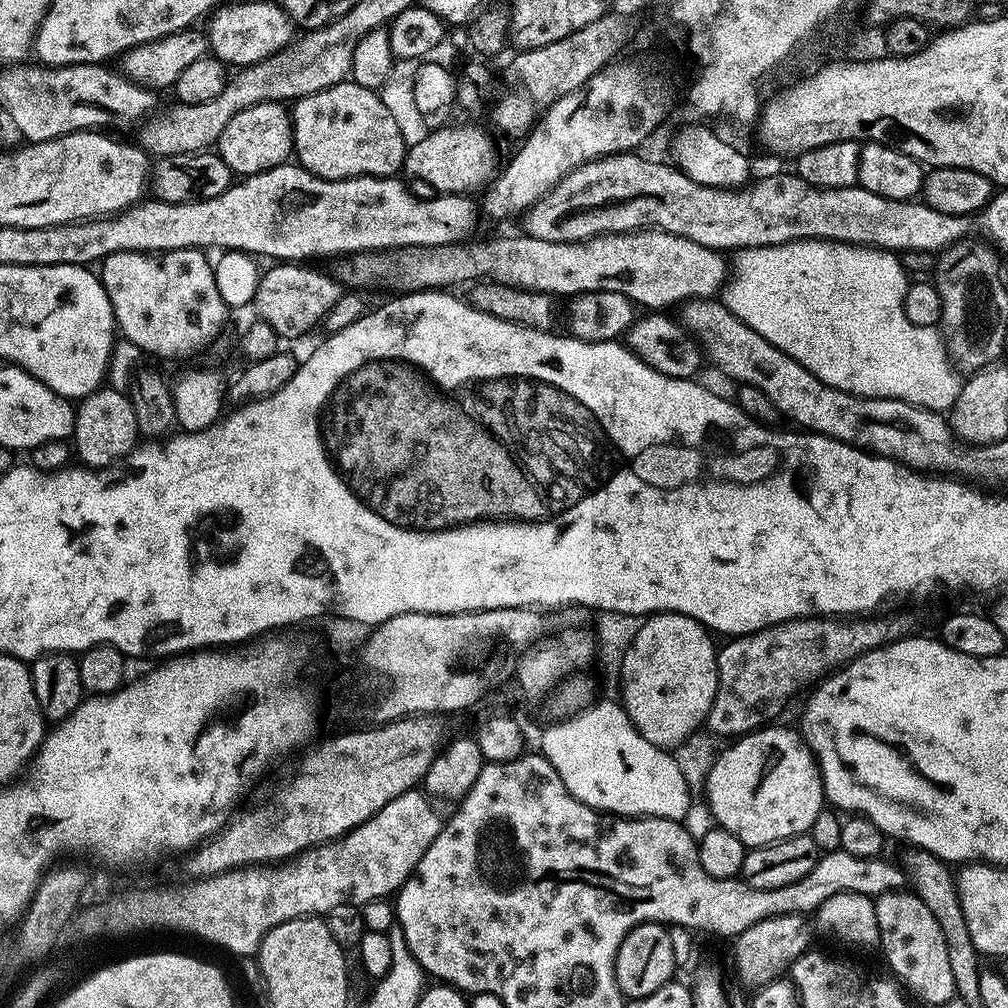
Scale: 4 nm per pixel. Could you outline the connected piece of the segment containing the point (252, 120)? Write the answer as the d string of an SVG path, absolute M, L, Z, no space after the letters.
M269 102L236 112L234 118L226 122L214 148L226 162L226 166L230 166L232 173L240 178L253 176L285 163L293 151L289 109L283 103Z

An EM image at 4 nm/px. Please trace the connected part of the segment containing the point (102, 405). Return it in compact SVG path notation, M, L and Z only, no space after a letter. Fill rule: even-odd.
M101 386L89 396L79 401L75 405L75 409L76 430L74 433L74 452L77 457L80 455L84 459L81 461L87 467L99 470L115 465L117 462L123 461L128 453L137 447L140 431L138 430L138 422L134 418L134 406L132 405L131 399L125 393L107 386Z

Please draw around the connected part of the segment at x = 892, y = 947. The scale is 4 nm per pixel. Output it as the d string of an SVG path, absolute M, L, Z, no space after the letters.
M911 890L883 892L875 897L877 914L878 948L884 951L884 960L892 967L891 975L913 997L928 1004L948 1004L956 996L954 970L950 962L950 950L938 918L930 914L926 902Z

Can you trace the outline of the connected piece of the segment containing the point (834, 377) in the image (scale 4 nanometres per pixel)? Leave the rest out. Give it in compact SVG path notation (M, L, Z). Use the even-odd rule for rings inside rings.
M807 239L765 248L741 248L735 256L730 281L722 290L722 302L750 330L762 334L770 346L789 355L826 386L854 396L904 400L939 413L951 409L960 393L962 376L952 369L945 337L936 328L914 326L906 318L904 295L910 280L897 253Z

